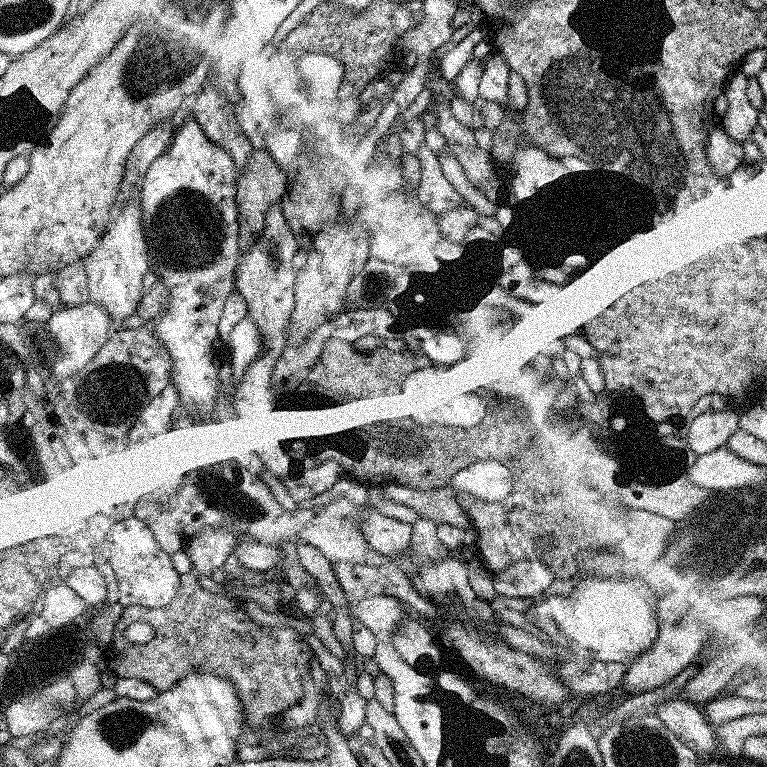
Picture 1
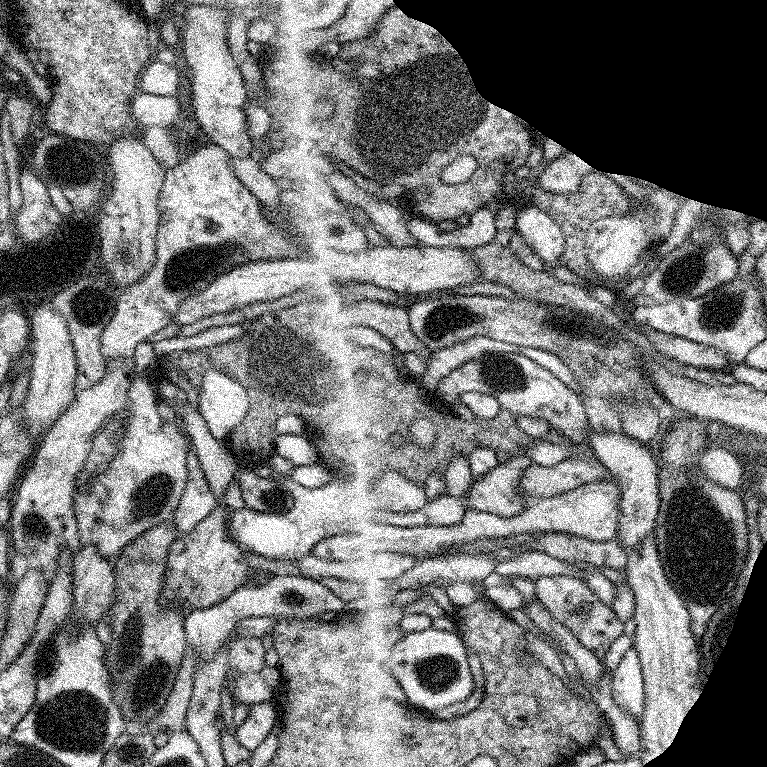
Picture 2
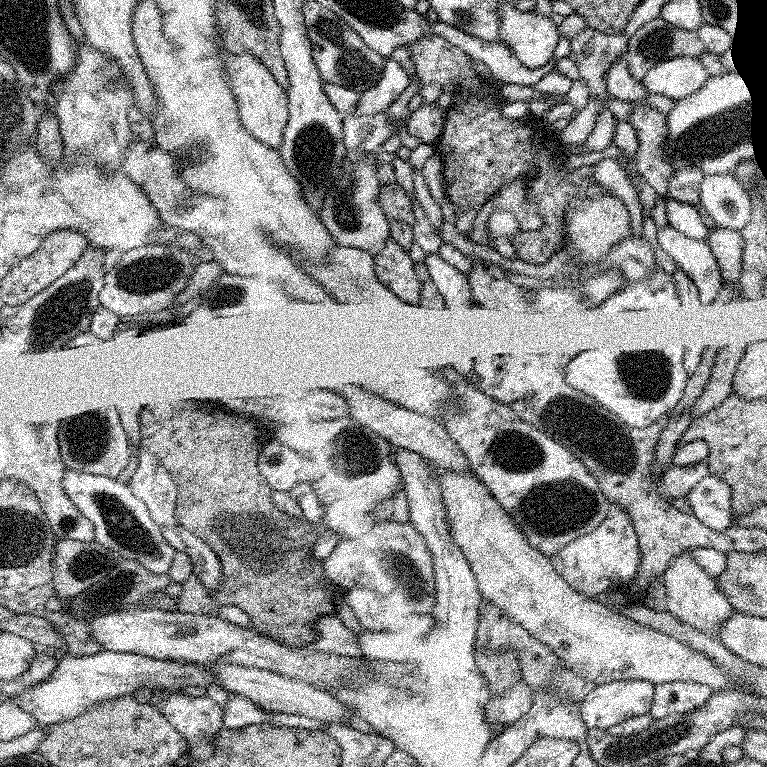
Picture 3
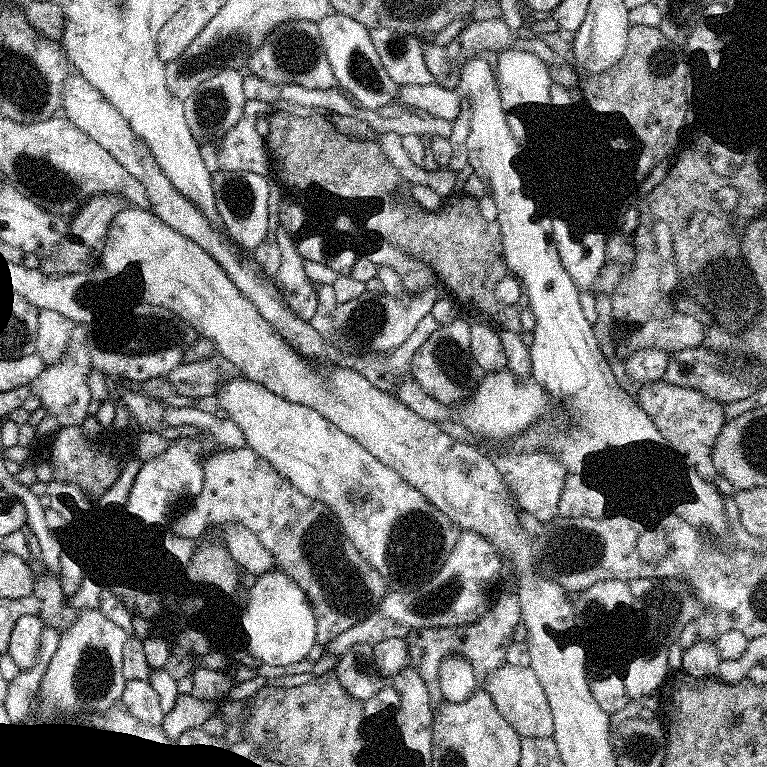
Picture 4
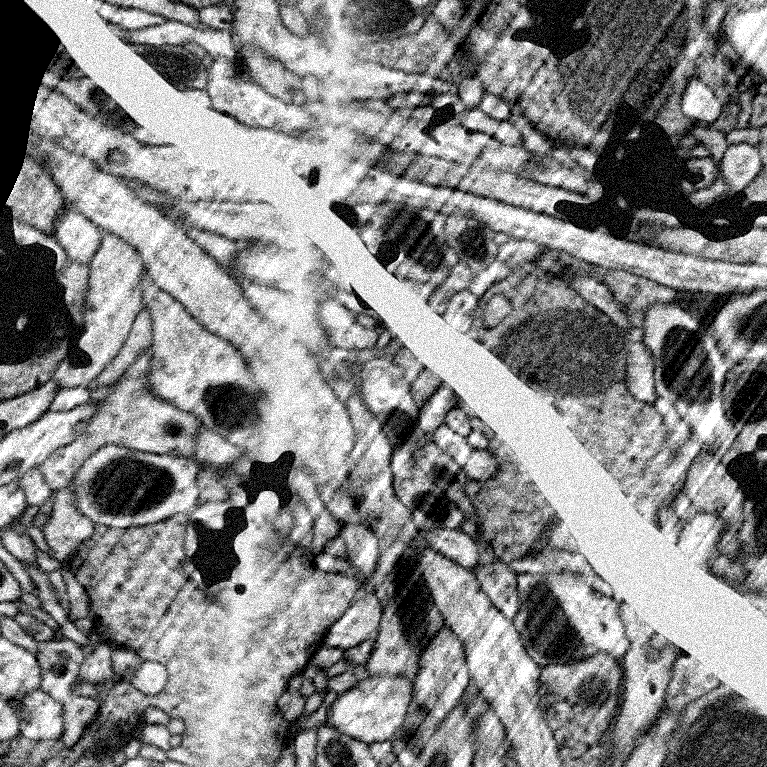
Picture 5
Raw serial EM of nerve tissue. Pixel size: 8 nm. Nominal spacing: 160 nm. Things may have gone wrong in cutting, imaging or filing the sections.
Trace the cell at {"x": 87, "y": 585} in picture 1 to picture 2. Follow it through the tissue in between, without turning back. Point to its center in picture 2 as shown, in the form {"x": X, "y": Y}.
{"x": 150, "y": 109}

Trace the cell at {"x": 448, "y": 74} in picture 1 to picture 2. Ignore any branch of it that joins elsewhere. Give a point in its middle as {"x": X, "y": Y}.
{"x": 255, "y": 727}

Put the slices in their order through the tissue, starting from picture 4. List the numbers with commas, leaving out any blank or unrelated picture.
4, 3, 5, 2, 1

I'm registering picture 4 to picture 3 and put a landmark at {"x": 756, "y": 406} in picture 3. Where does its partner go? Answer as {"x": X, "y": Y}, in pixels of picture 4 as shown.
{"x": 299, "y": 740}

